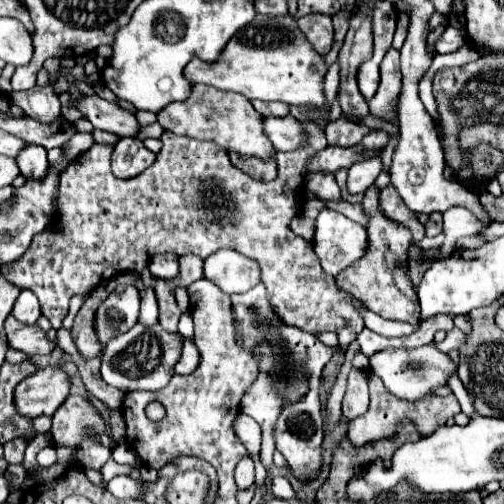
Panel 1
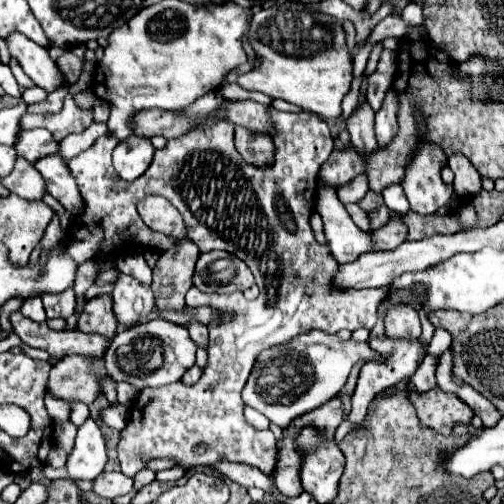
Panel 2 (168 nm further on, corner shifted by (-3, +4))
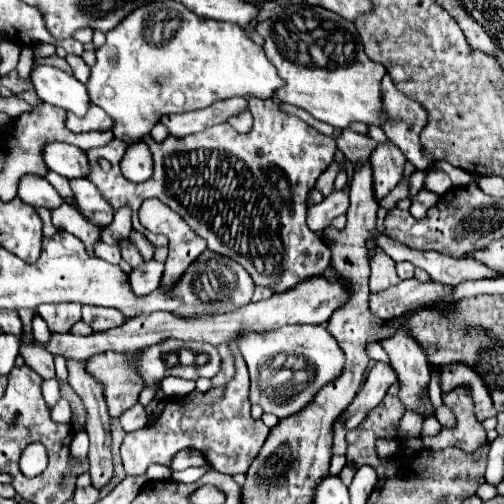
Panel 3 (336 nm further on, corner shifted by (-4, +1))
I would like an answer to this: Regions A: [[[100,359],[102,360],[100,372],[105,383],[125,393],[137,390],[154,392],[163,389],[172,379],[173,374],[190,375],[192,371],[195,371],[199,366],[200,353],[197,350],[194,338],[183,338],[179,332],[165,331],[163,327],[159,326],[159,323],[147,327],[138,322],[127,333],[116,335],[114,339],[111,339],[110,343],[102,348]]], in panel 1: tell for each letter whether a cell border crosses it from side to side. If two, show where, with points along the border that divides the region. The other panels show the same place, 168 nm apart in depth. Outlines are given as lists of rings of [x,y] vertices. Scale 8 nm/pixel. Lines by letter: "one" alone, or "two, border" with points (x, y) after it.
A: two, border (184, 338), (179, 358), (173, 368), (174, 373)

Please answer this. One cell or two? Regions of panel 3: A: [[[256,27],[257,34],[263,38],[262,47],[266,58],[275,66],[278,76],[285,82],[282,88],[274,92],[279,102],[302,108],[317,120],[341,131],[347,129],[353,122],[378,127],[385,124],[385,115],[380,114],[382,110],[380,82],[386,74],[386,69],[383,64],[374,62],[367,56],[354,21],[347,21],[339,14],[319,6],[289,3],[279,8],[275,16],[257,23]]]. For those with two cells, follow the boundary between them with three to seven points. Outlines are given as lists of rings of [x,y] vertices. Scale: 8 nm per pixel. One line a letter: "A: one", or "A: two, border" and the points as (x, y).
A: one

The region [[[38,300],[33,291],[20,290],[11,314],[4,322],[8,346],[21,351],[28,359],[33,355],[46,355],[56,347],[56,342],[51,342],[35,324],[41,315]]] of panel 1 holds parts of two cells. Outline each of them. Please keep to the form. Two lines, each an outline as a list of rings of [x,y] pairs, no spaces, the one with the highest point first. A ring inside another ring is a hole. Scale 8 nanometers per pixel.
[[[20,290],[10,315],[25,325],[33,325],[40,318],[39,299],[31,290]]]
[[[8,315],[4,328],[8,346],[14,351],[21,351],[28,359],[33,355],[46,355],[56,347],[56,342],[51,342],[38,325],[25,325],[14,315]]]

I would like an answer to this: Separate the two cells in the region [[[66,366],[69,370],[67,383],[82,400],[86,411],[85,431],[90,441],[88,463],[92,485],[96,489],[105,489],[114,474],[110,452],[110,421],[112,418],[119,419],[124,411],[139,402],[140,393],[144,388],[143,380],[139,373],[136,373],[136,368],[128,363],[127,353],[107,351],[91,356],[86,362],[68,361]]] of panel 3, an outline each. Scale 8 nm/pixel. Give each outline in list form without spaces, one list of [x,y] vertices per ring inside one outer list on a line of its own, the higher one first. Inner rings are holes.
[[[127,353],[95,354],[86,360],[85,371],[103,387],[103,397],[112,418],[119,419],[124,411],[139,402],[144,384],[136,368],[128,363]]]
[[[71,360],[66,362],[68,374],[68,384],[74,392],[77,393],[79,399],[82,400],[86,411],[85,431],[87,432],[90,445],[88,450],[89,474],[91,475],[92,485],[96,489],[107,488],[108,482],[114,474],[114,466],[112,463],[112,452],[110,446],[112,436],[110,434],[110,421],[112,417],[109,415],[108,407],[103,397],[103,387],[96,382],[90,374],[85,371],[85,362]]]

